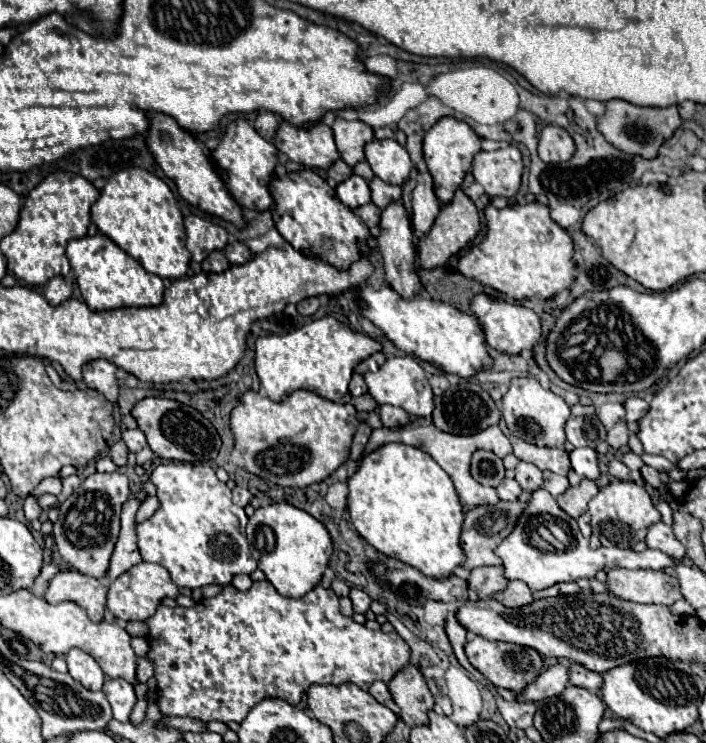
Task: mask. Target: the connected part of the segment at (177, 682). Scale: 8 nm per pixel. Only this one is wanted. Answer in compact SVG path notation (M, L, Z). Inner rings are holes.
M258 581L244 593L228 585L216 597L204 599L194 607L160 605L146 623L150 627L150 653L146 657L154 661L156 667L160 711L164 715L192 717L204 723L240 723L262 697L276 695L296 705L314 683L342 685L350 681L360 689L368 689L374 681L388 683L410 659L410 649L396 631L372 631L352 617L344 617L338 607L338 595L320 585L302 599L280 595L270 581Z

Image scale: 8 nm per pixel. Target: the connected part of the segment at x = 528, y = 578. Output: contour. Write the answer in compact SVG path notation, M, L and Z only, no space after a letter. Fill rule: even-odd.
M538 489L538 491L532 493L532 497L530 497L530 501L526 503L522 515L518 517L518 523L516 523L514 531L496 547L496 555L502 559L504 577L506 577L506 579L520 579L520 581L524 581L532 591L546 589L546 587L550 587L550 585L554 585L554 583L558 583L558 581L576 581L576 579L580 578L589 579L595 577L599 570L603 570L607 573L612 567L656 569L656 571L662 571L662 569L666 569L666 567L674 569L674 567L678 567L678 565L682 563L682 561L670 557L668 553L664 553L664 551L660 551L660 549L646 549L646 551L642 551L642 553L636 553L636 551L632 551L632 549L620 549L620 547L610 547L610 549L608 549L608 547L602 546L600 549L591 550L589 540L580 533L577 521L558 507L558 503L554 501L554 497L552 497L546 489ZM540 515L550 515L552 521L554 521L554 519L562 521L562 525L566 525L566 529L564 529L564 533L562 533L564 537L562 537L562 535L558 535L560 539L554 537L554 531L550 531L552 525L548 525L548 519L544 519L542 525L540 525L540 521L538 521Z

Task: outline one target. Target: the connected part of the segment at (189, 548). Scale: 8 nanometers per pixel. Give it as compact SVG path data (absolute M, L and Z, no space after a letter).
M183 461L160 463L154 467L150 481L158 489L160 507L154 511L154 515L148 521L136 527L142 561L154 561L164 565L178 587L190 587L190 589L204 587L210 583L228 585L234 575L238 573L250 575L256 569L256 561L248 549L246 533L240 527L240 513L244 515L244 509L232 503L232 491L226 487L226 483L222 483L216 477L210 465Z

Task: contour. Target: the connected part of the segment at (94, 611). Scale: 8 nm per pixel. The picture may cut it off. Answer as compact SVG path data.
M60 571L44 595L52 605L62 601L78 603L92 621L102 621L106 609L106 587L94 577L86 577L78 571Z

